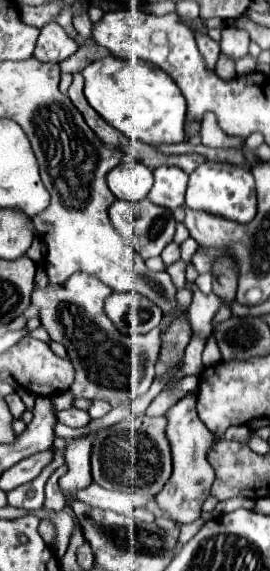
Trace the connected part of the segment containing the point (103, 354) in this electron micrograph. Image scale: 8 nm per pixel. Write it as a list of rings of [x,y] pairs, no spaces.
[[[79,272],[73,274],[65,284],[35,290],[31,302],[39,308],[41,326],[47,330],[51,340],[67,348],[69,360],[75,366],[77,374],[71,386],[71,394],[75,398],[105,400],[111,406],[117,406],[131,394],[135,396],[149,390],[155,378],[155,362],[159,356],[161,340],[157,336],[157,328],[147,336],[135,336],[139,340],[135,340],[135,362],[131,362],[129,336],[115,330],[113,322],[103,310],[103,302],[109,294],[109,286],[103,286],[103,282]]]

